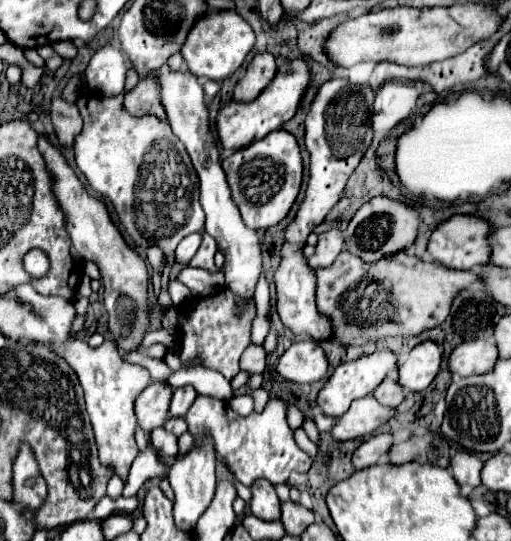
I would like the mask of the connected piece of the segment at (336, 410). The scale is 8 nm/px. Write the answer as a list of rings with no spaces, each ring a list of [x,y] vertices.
[[[375,352],[375,354],[359,358],[355,362],[345,362],[341,366],[337,366],[335,372],[325,382],[325,386],[319,390],[317,406],[323,410],[325,416],[339,418],[343,412],[347,412],[349,404],[355,398],[363,398],[363,396],[371,394],[381,384],[381,380],[387,376],[387,372],[393,370],[395,366],[397,366],[397,358],[391,352]]]

